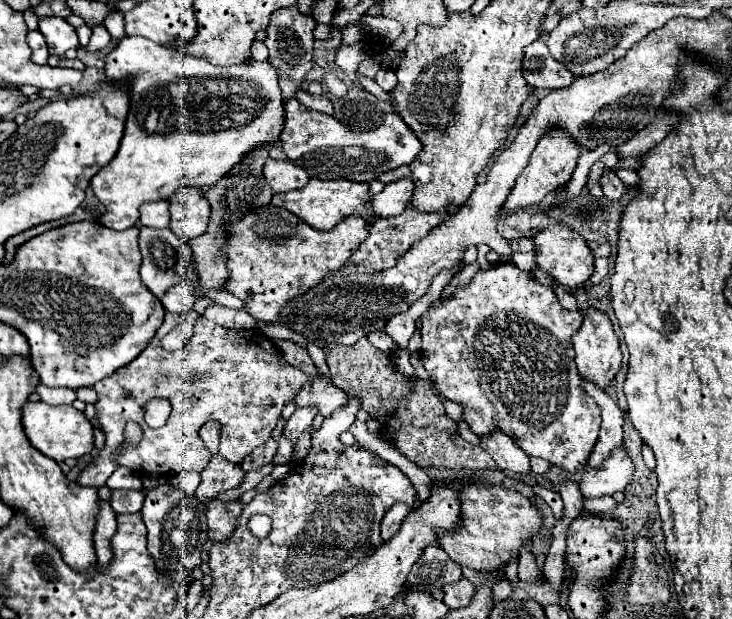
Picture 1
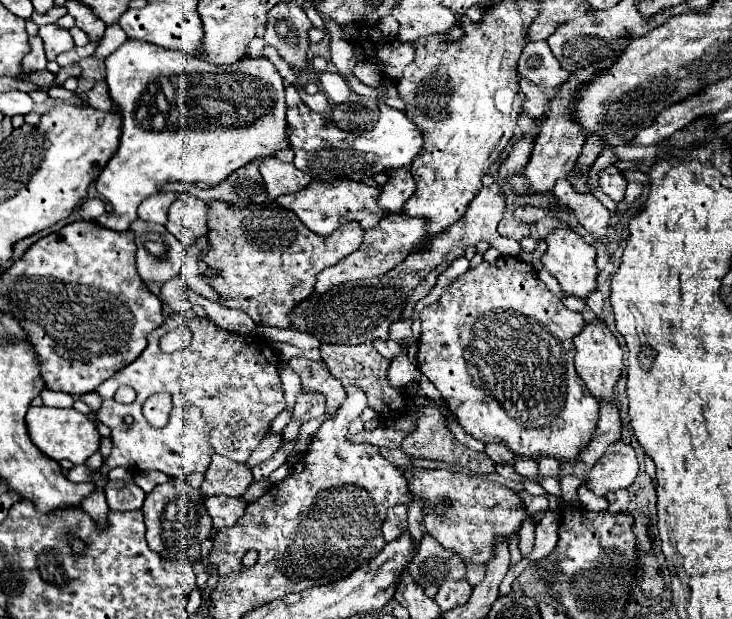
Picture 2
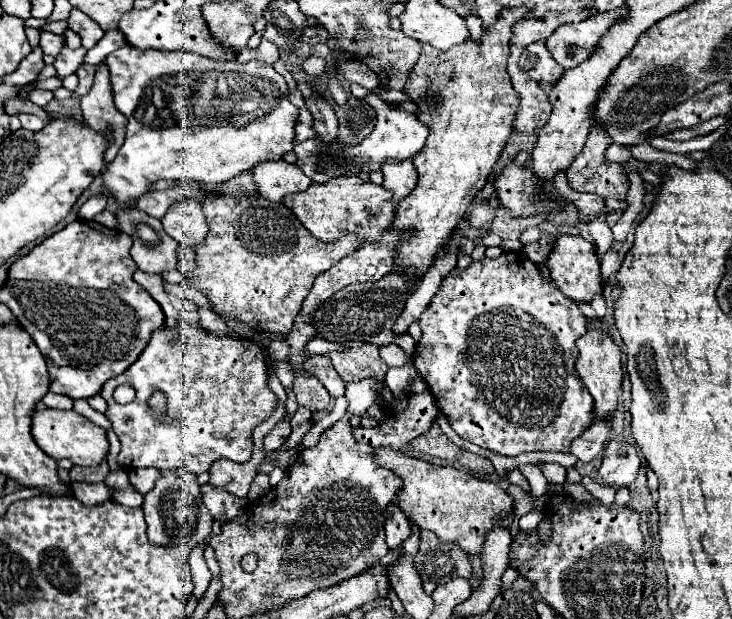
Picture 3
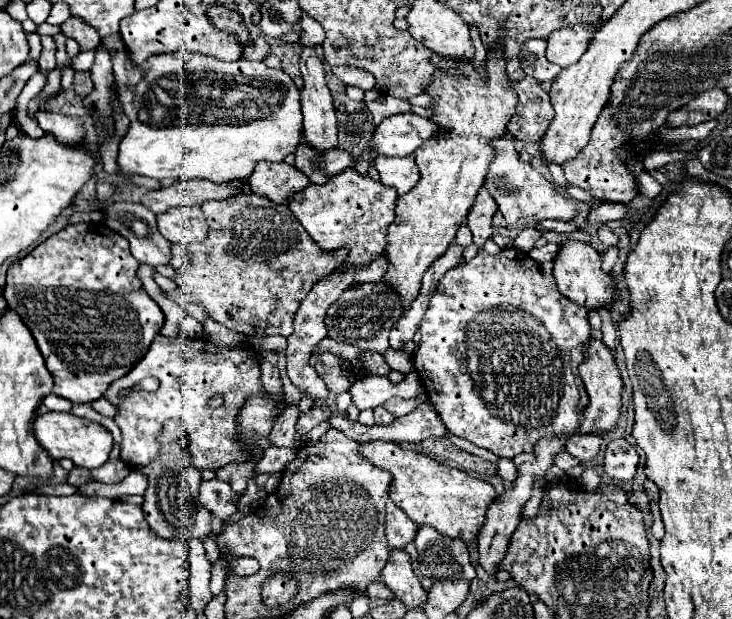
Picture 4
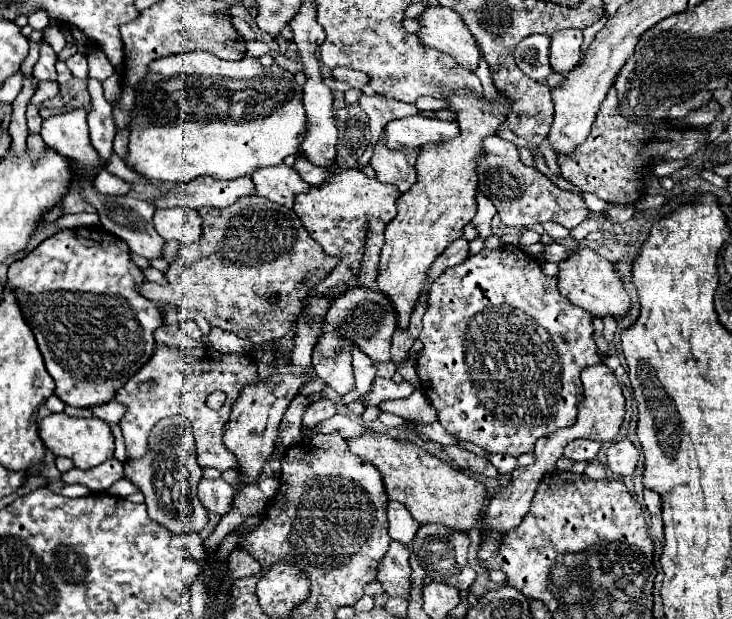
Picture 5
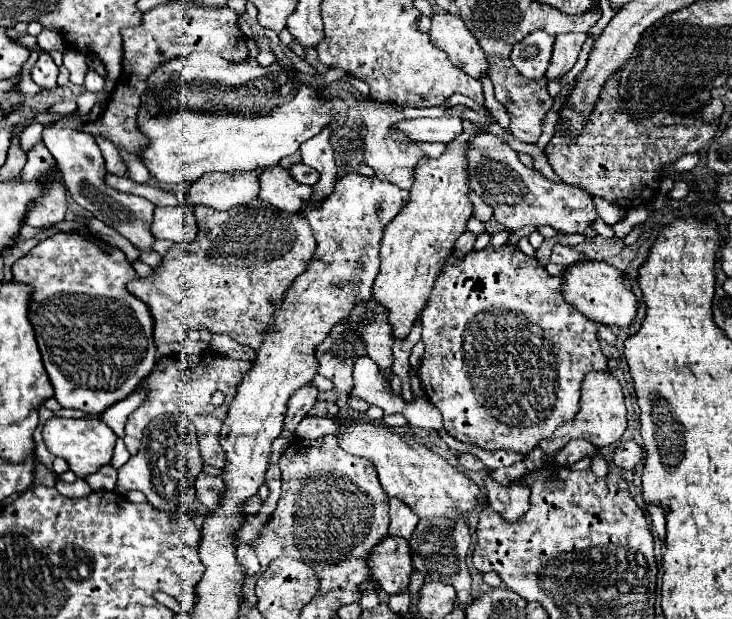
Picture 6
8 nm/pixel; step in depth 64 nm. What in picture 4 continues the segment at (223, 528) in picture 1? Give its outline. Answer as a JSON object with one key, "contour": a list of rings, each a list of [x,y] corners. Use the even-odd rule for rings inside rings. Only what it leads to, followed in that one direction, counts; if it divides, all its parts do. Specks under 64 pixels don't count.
{"contour":[[[214,478],[208,482],[200,484],[200,502],[218,518],[226,520],[230,514],[234,514],[236,502],[238,502],[238,494],[234,494],[234,490],[230,488],[230,484]]]}

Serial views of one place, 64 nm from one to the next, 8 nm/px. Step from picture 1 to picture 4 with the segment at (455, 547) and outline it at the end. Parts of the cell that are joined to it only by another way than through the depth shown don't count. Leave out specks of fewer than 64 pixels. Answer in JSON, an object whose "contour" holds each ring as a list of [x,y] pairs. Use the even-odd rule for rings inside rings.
{"contour":[[[378,440],[372,444],[360,444],[360,452],[374,466],[392,474],[390,482],[390,498],[404,508],[408,518],[420,526],[434,526],[440,534],[450,538],[460,538],[466,544],[478,538],[480,526],[484,524],[484,514],[488,506],[496,500],[496,490],[454,466],[436,462],[434,458],[420,454],[418,450],[402,448],[400,444],[392,444],[386,440]]]}

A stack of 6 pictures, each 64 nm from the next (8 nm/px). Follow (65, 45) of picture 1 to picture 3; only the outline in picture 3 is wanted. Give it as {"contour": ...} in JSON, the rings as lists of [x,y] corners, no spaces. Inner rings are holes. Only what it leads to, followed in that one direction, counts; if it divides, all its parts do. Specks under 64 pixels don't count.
{"contour":[[[42,32],[40,46],[42,46],[42,52],[44,52],[44,64],[54,64],[56,54],[64,48],[64,38],[50,34],[50,32]]]}

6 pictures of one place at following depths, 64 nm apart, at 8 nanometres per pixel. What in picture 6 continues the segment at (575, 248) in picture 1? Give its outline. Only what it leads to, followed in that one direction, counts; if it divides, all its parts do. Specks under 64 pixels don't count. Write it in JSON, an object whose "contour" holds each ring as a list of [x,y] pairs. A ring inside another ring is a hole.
{"contour":[[[578,262],[570,266],[564,274],[564,284],[562,284],[562,294],[568,304],[572,304],[580,314],[588,316],[588,320],[606,324],[606,326],[618,326],[618,328],[628,328],[636,316],[638,310],[638,300],[632,294],[630,288],[626,288],[622,272],[608,266],[606,262]]]}

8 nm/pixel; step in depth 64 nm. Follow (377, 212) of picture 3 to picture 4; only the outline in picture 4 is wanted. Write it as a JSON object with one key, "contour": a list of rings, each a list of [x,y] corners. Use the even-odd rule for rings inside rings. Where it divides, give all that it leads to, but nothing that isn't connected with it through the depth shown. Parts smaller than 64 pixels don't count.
{"contour":[[[346,168],[326,184],[310,184],[304,192],[292,196],[288,206],[320,248],[328,252],[340,248],[348,250],[346,262],[338,268],[344,272],[348,266],[368,266],[384,252],[386,230],[394,220],[396,198],[396,188],[362,176],[356,168]]]}

